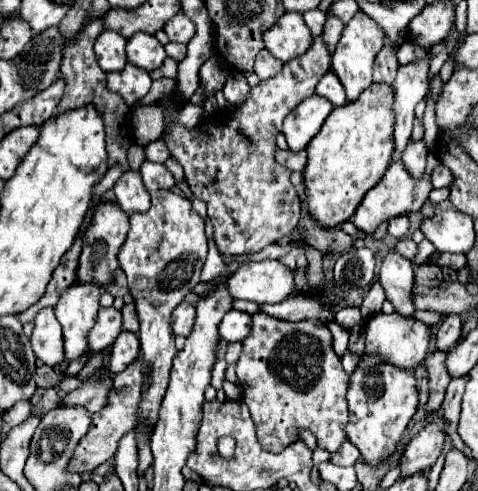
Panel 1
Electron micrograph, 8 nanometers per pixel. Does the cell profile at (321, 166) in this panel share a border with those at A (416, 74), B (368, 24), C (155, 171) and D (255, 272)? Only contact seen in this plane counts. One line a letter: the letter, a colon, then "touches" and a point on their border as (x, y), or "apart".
A: touches (393, 122)
B: touches (359, 94)
C: apart
D: apart

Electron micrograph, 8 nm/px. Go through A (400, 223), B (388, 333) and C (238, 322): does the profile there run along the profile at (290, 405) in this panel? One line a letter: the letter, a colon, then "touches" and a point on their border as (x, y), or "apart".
A: apart
B: apart
C: touches (250, 329)

